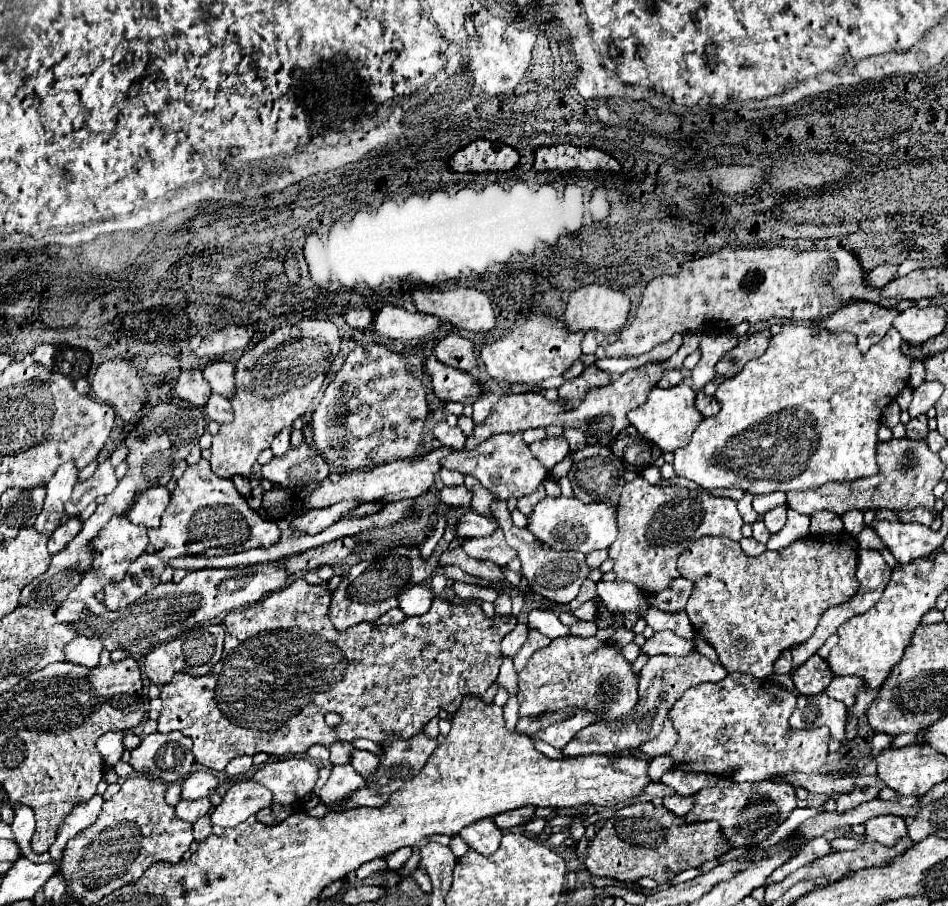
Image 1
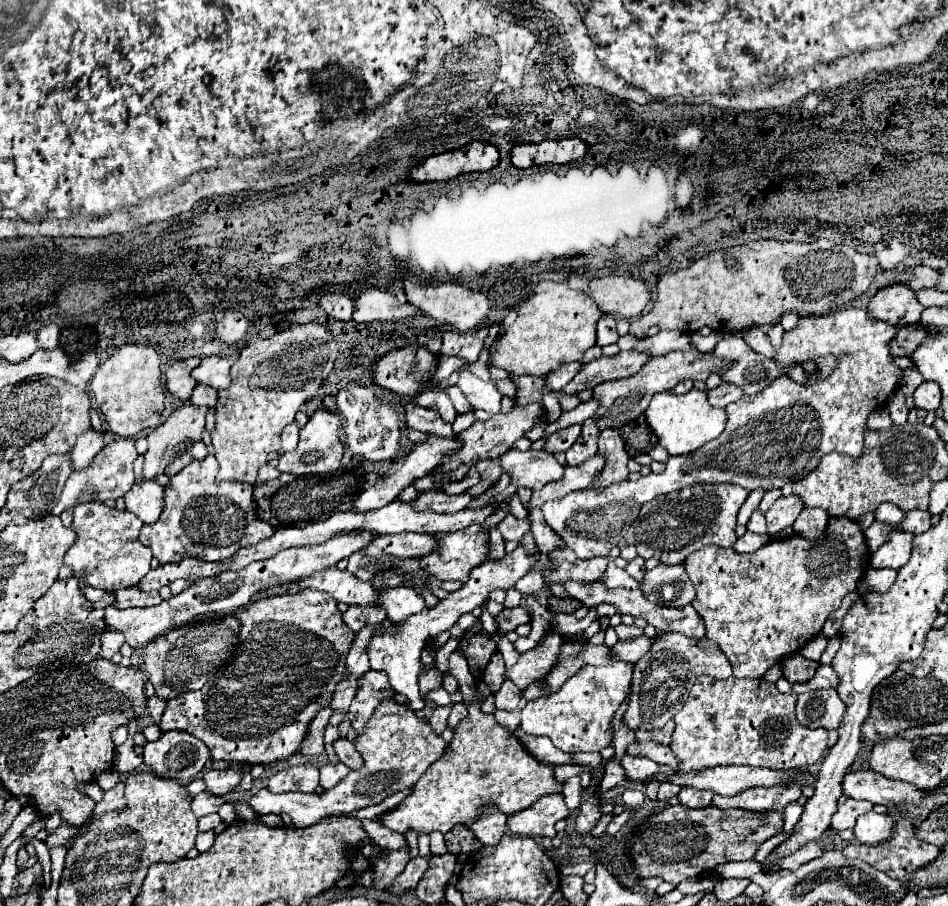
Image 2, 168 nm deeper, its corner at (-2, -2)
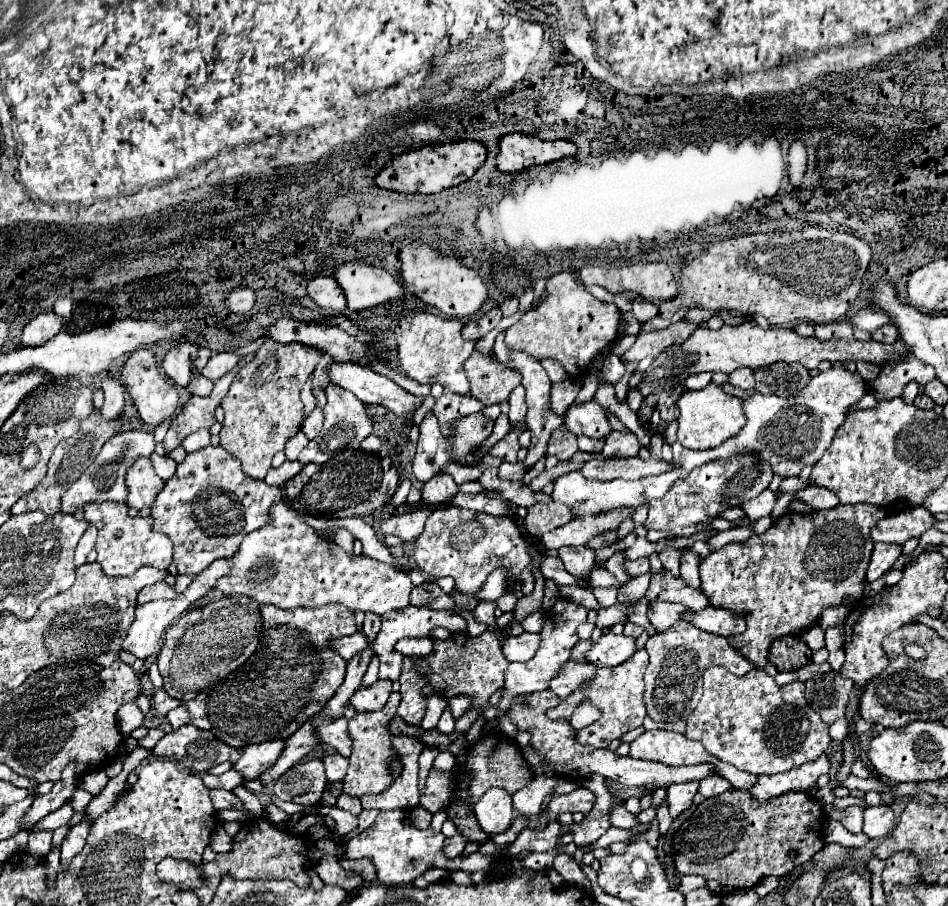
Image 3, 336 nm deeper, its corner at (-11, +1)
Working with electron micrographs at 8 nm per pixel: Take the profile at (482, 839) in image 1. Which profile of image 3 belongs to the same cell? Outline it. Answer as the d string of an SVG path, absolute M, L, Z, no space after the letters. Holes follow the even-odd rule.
M490 788L474 804L474 814L486 834L506 832L512 824L512 798L502 788Z

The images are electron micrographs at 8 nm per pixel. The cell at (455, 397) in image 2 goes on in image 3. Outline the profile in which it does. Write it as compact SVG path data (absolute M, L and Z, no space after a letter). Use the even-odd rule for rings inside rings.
M418 312L414 316L408 316L404 322L400 322L398 328L398 358L400 366L408 372L410 378L422 382L422 384L442 384L444 388L458 392L462 396L470 394L468 378L464 376L462 362L472 354L474 342L464 340L460 334L462 322L456 318L440 318L426 312Z

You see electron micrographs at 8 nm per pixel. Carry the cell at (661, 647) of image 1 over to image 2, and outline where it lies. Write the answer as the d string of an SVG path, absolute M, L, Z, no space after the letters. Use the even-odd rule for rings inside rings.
M641 635L641 637L633 637L633 639L625 639L625 641L617 641L613 647L611 647L611 655L615 659L621 659L621 661L629 661L629 663L637 663L651 647L653 639L649 639L647 635Z

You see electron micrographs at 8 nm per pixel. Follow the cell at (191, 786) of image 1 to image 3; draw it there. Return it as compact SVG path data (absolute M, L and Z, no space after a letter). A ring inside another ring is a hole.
M272 740L268 744L250 744L242 750L240 760L232 766L242 774L244 780L256 780L270 764L276 762L276 756L284 750L284 740Z

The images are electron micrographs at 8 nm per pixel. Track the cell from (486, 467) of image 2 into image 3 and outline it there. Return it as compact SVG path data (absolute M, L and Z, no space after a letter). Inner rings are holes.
M510 430L510 432L490 450L490 454L492 454L494 458L502 458L504 462L514 464L514 462L518 462L518 458L516 458L518 448L520 448L520 444L518 444L518 432L516 432L516 430Z

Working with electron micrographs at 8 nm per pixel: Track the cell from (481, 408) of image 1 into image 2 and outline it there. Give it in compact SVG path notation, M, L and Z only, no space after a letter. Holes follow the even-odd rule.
M459 371L459 389L465 393L467 401L473 409L483 409L489 413L499 413L501 405L501 393L497 391L493 381L483 381L471 371Z

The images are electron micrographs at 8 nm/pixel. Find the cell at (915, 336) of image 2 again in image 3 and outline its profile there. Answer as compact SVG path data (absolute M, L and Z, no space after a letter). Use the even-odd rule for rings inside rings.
M886 324L884 328L878 328L876 332L872 332L872 340L882 342L882 344L894 344L900 340L900 332L896 328L896 324Z

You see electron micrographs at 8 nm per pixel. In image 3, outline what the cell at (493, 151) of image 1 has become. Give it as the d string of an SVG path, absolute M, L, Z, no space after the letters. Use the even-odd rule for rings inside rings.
M476 140L424 146L420 150L396 156L394 162L390 162L386 168L380 170L380 174L376 176L376 184L380 188L394 190L400 194L436 194L440 190L466 182L486 162L486 154L488 154L486 146Z

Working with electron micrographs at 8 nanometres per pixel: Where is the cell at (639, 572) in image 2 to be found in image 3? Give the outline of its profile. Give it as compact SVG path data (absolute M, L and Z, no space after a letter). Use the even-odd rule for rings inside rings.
M668 548L660 552L660 560L664 564L664 568L668 568L672 574L680 572L680 562L678 562L678 550L676 548Z

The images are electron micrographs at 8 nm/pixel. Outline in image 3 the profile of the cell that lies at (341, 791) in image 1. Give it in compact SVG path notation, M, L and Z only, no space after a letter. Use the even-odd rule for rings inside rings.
M330 754L322 762L326 768L328 782L342 782L344 780L344 776L348 772L348 758L344 758L340 754Z

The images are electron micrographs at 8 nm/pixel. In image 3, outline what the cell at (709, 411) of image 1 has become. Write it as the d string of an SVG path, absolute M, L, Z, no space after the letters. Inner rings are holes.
M740 368L740 370L734 370L730 374L730 380L728 380L734 388L740 388L740 390L752 390L754 388L754 376L752 376L752 368Z

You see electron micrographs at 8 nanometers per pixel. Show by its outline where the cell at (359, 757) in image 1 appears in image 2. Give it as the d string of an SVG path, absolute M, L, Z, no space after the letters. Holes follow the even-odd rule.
M335 739L333 749L335 749L337 759L341 763L345 763L349 769L361 769L363 767L363 759L349 739Z

